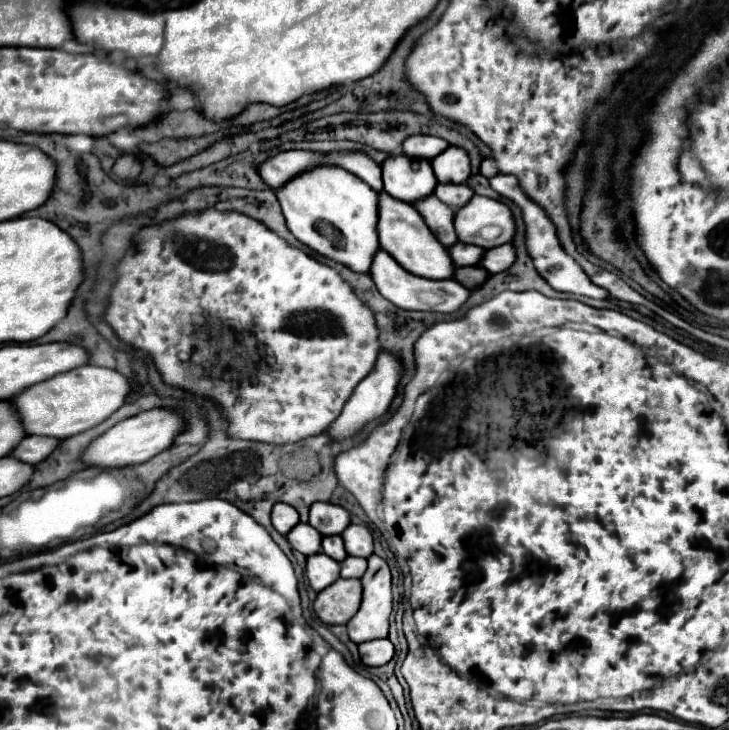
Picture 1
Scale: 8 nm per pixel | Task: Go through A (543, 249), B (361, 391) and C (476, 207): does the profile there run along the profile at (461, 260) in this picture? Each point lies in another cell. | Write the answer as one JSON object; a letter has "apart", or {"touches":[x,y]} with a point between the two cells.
{"A":"apart","B":"apart","C":{"touches":[473,244]}}

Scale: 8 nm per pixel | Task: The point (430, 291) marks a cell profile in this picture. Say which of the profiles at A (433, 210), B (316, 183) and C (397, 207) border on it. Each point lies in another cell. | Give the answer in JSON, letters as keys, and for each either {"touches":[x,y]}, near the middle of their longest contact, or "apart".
{"A":"apart","B":{"touches":[373,260]},"C":{"touches":[411,272]}}

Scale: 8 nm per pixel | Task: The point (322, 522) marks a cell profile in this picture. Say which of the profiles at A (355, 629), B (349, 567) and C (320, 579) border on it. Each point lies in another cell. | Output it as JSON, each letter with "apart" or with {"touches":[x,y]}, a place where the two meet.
{"A":"apart","B":"apart","C":"apart"}

